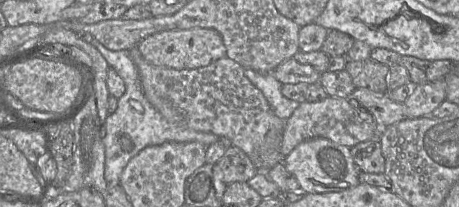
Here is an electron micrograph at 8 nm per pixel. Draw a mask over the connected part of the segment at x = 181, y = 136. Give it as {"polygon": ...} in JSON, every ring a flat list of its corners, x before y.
{"polygon":[[101,43,92,44,124,80,125,93,118,99,116,111,109,114,105,122,105,168,104,176,109,185,120,184,121,174,128,162,148,146,161,145,166,142,198,142,208,146,221,140,212,133,199,132,185,127,178,127,168,122,145,98,138,70,128,51,111,51]]}

